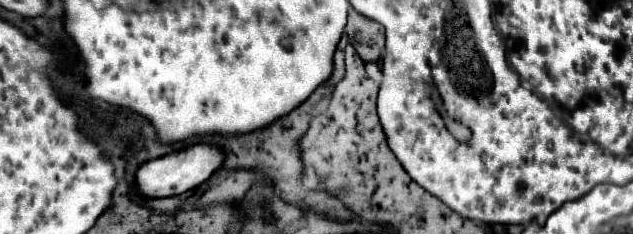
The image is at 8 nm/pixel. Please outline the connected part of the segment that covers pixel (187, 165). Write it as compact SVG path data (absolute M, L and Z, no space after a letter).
M194 145L186 151L172 153L162 159L154 159L154 161L146 163L144 167L140 167L136 173L136 185L138 185L140 195L150 197L150 199L174 197L174 195L180 195L180 193L200 185L202 181L206 181L212 175L212 171L216 171L222 165L222 161L224 161L224 155L220 153L220 149L208 147L208 145Z

